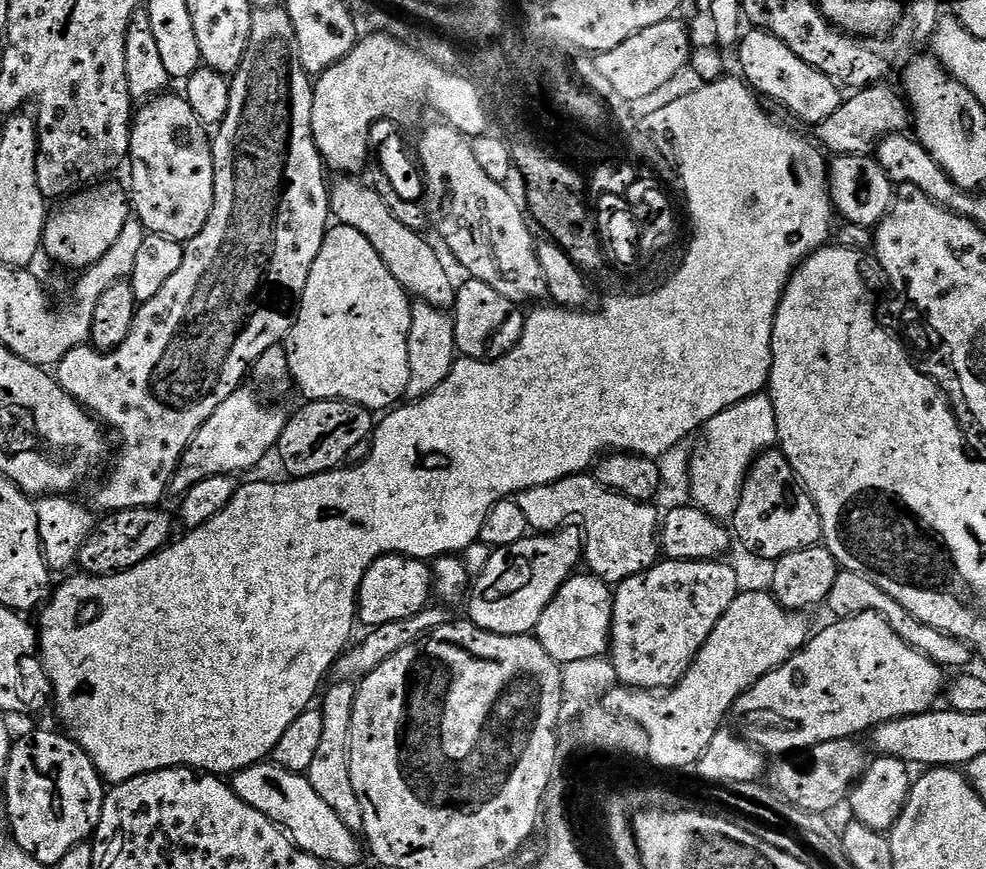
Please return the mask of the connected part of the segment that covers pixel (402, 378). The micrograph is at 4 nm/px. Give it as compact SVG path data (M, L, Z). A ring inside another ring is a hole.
M337 223L324 234L322 250L314 258L306 290L302 294L292 329L288 331L286 347L289 377L300 387L305 401L345 400L373 410L391 409L408 395L410 382L410 322L412 305L409 293L390 274L386 262L370 244L370 238L350 226Z

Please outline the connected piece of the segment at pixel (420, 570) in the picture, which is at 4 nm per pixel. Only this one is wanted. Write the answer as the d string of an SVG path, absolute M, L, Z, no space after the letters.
M390 555L378 558L360 583L360 595L358 597L358 616L361 621L369 620L369 625L385 624L398 618L413 616L416 612L421 612L423 608L429 607L431 597L434 592L434 572L423 560L416 560L413 556Z

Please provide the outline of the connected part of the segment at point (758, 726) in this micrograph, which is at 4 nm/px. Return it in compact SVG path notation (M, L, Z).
M863 612L857 616L847 615L832 623L836 624L822 629L817 636L815 633L801 651L793 654L782 666L778 666L770 674L766 674L753 688L746 690L736 699L736 704L732 707L730 716L733 721L736 719L736 725L734 725L735 731L742 739L747 740L752 747L759 748L765 754L771 754L771 752L800 754L807 749L818 746L822 742L860 738L863 732L864 735L871 733L877 724L890 722L894 718L931 712L937 707L936 699L939 698L940 691L943 693L946 688L946 681L944 682L944 676L946 676L945 669L937 666L929 656L924 656L918 650L911 648L902 638L898 638L898 634L892 629L890 622L886 622L886 618L882 614L878 614L877 612Z

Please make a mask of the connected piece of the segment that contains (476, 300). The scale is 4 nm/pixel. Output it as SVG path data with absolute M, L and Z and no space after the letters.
M471 278L465 279L465 284L461 283L456 290L456 302L454 305L454 323L456 326L456 351L461 357L470 359L470 360L497 360L500 356L505 356L513 348L514 345L520 340L520 335L524 329L524 317L525 313L520 312L521 305L515 300L506 298L502 294L498 294L498 290L494 290L494 286L486 286L486 282L481 280L473 280Z

